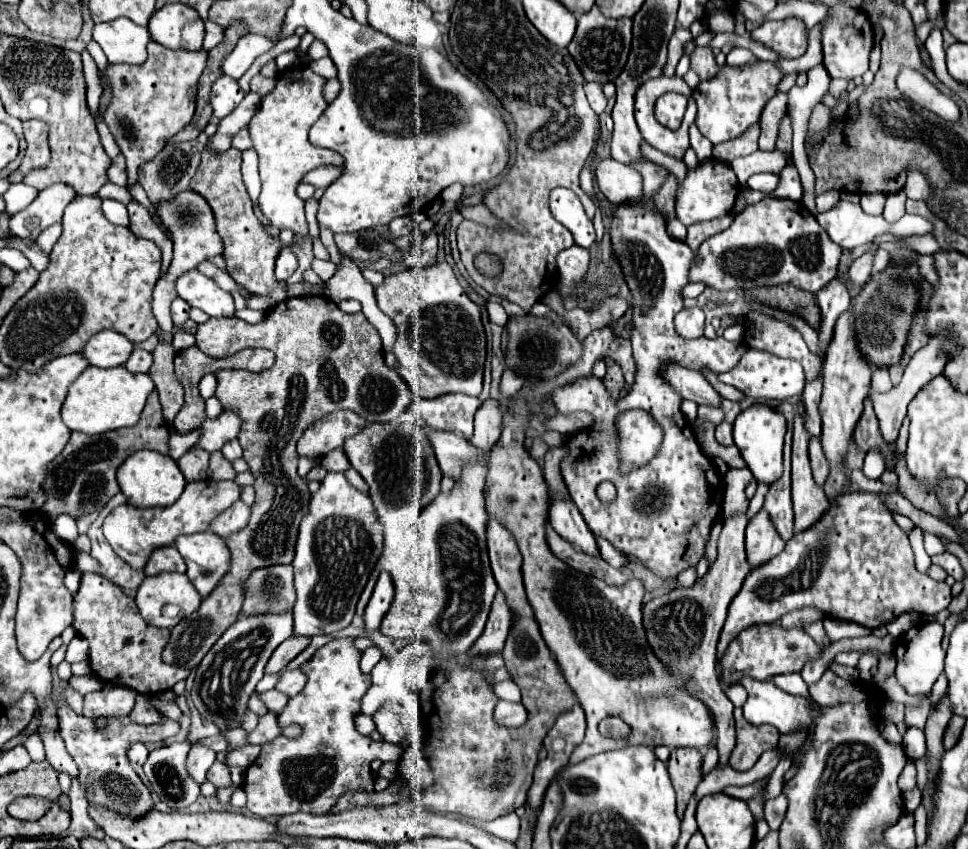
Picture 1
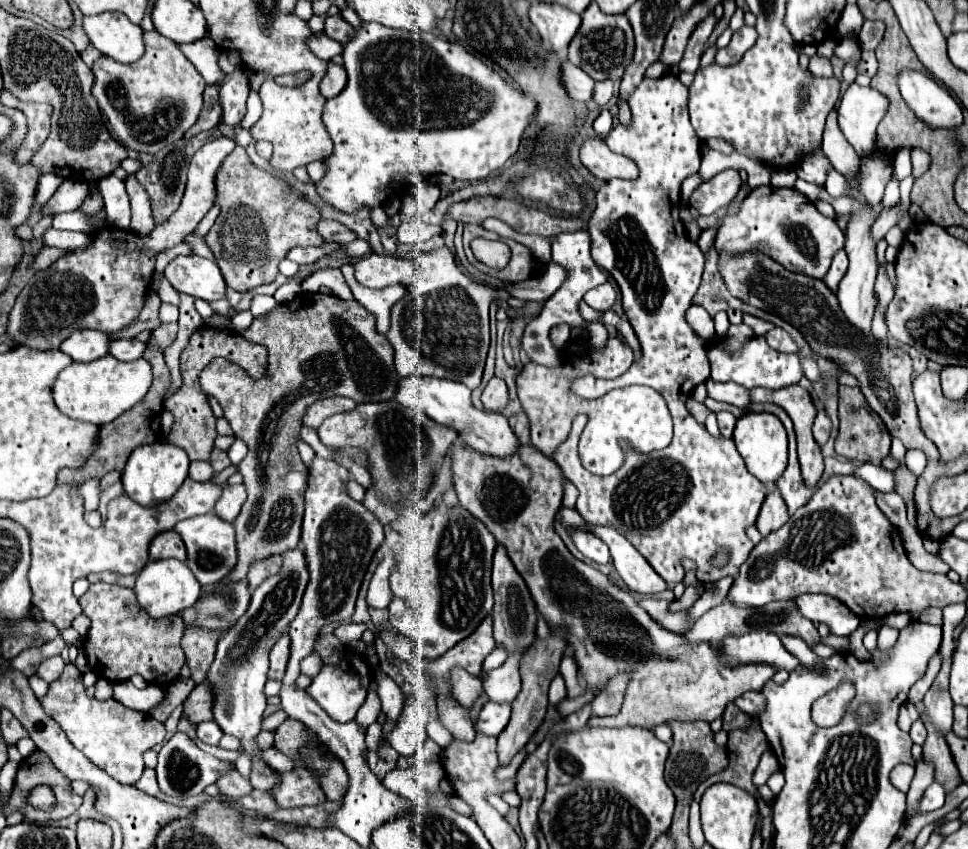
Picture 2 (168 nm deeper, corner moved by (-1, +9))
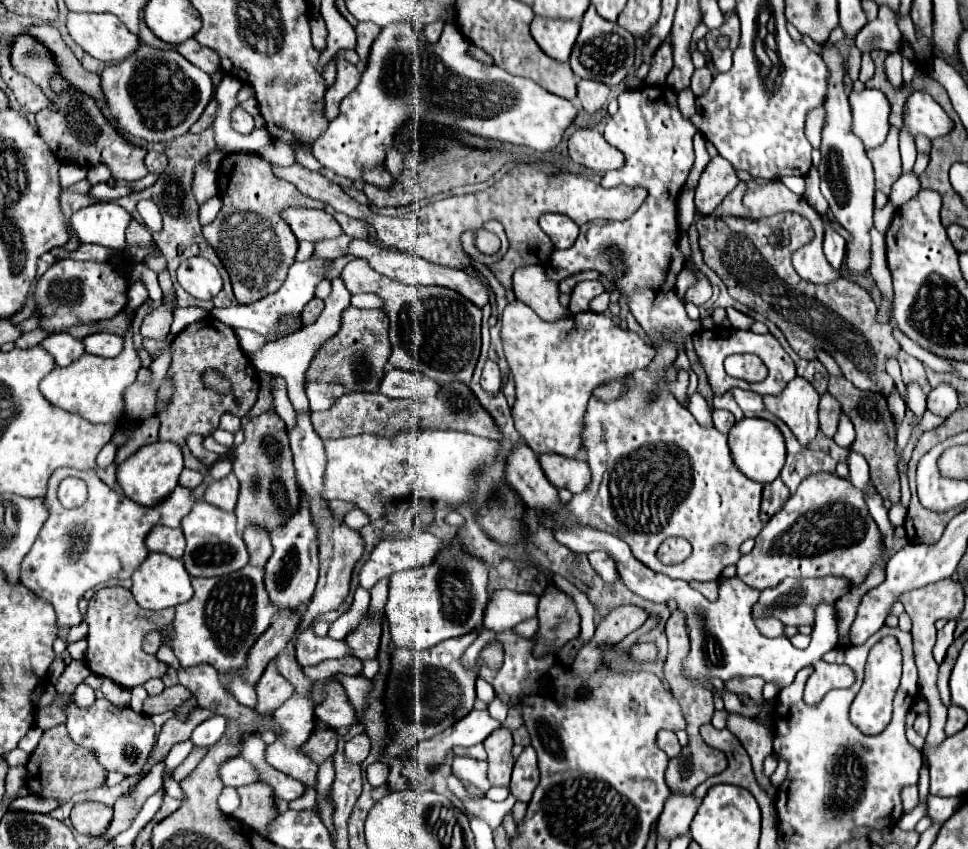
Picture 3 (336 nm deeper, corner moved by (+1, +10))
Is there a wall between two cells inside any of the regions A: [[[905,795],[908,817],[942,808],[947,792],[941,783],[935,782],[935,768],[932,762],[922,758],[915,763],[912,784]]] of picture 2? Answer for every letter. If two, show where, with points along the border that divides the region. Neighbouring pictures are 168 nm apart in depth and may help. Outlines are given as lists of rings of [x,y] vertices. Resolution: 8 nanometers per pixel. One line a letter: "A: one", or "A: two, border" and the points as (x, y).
A: two, border (934, 782), (923, 792), (916, 809), (917, 813)

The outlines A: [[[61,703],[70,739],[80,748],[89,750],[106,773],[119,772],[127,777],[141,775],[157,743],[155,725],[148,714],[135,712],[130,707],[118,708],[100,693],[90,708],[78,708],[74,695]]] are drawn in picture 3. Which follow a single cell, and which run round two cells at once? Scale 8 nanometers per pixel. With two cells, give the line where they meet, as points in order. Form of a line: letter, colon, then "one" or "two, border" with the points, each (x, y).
A: one

